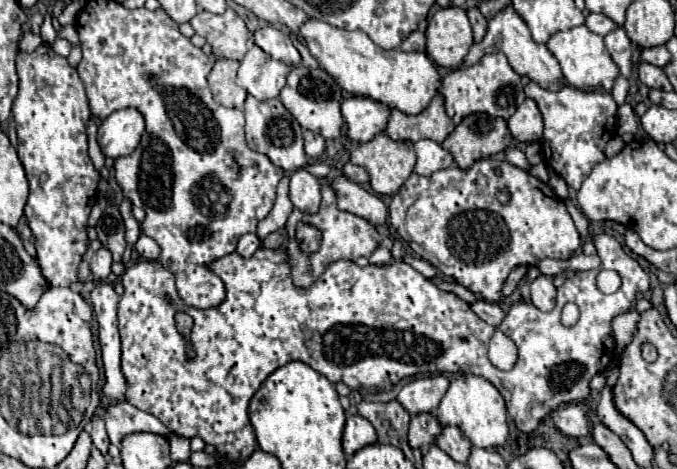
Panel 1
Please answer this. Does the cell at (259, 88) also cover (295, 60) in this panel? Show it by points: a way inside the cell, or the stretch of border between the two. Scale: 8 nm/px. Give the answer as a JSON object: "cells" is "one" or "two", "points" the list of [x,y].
{"cells":"two","points":[[251,44],[259,46],[272,58],[291,67]]}

